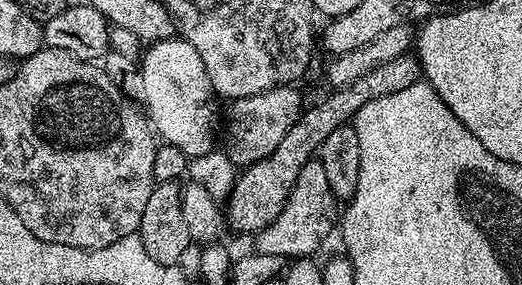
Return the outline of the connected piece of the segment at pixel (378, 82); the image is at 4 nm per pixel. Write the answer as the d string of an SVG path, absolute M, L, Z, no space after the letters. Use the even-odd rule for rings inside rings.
M407 53L396 57L396 61L376 65L372 73L364 73L364 77L358 77L346 87L331 90L331 95L319 107L307 106L268 157L237 172L234 187L224 203L224 219L229 230L231 227L234 231L257 233L276 221L280 209L284 209L290 200L292 189L300 177L300 169L304 169L304 165L315 158L324 137L328 137L332 129L347 126L356 112L368 105L368 101L376 101L376 97L388 97L388 93L400 93L400 89L408 89L408 85L418 83L419 79L420 64L413 54Z

